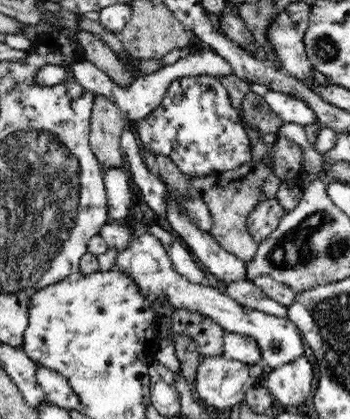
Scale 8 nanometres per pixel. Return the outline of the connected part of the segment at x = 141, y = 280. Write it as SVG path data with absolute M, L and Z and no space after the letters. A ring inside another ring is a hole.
M150 233L135 238L130 248L119 251L116 264L121 272L133 279L133 283L139 287L145 300L160 304L160 314L165 309L165 302L168 302L175 311L184 308L189 312L200 312L212 318L213 322L216 322L225 332L250 336L259 345L262 360L268 370L289 364L289 362L303 356L305 352L302 334L297 325L293 324L288 317L281 318L241 306L239 302L231 299L228 295L221 294L212 283L199 285L189 282L180 272L176 271L164 245Z

